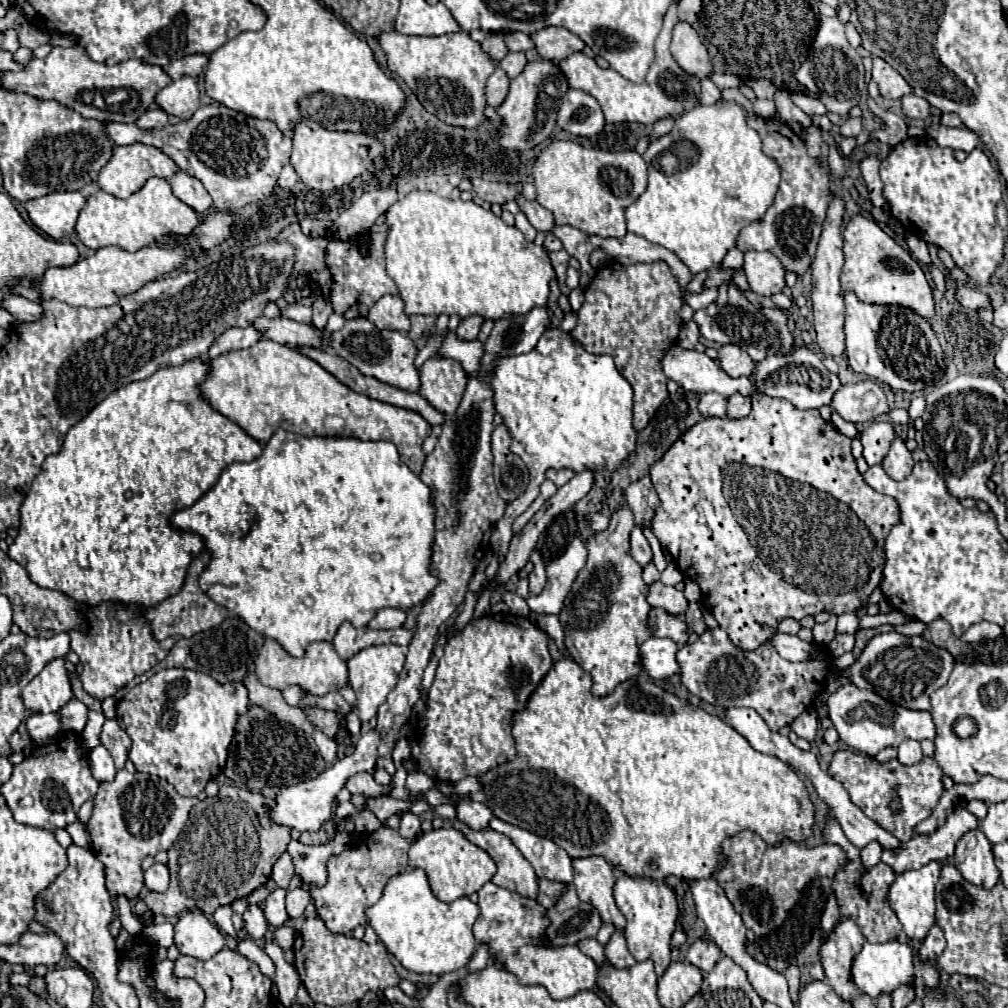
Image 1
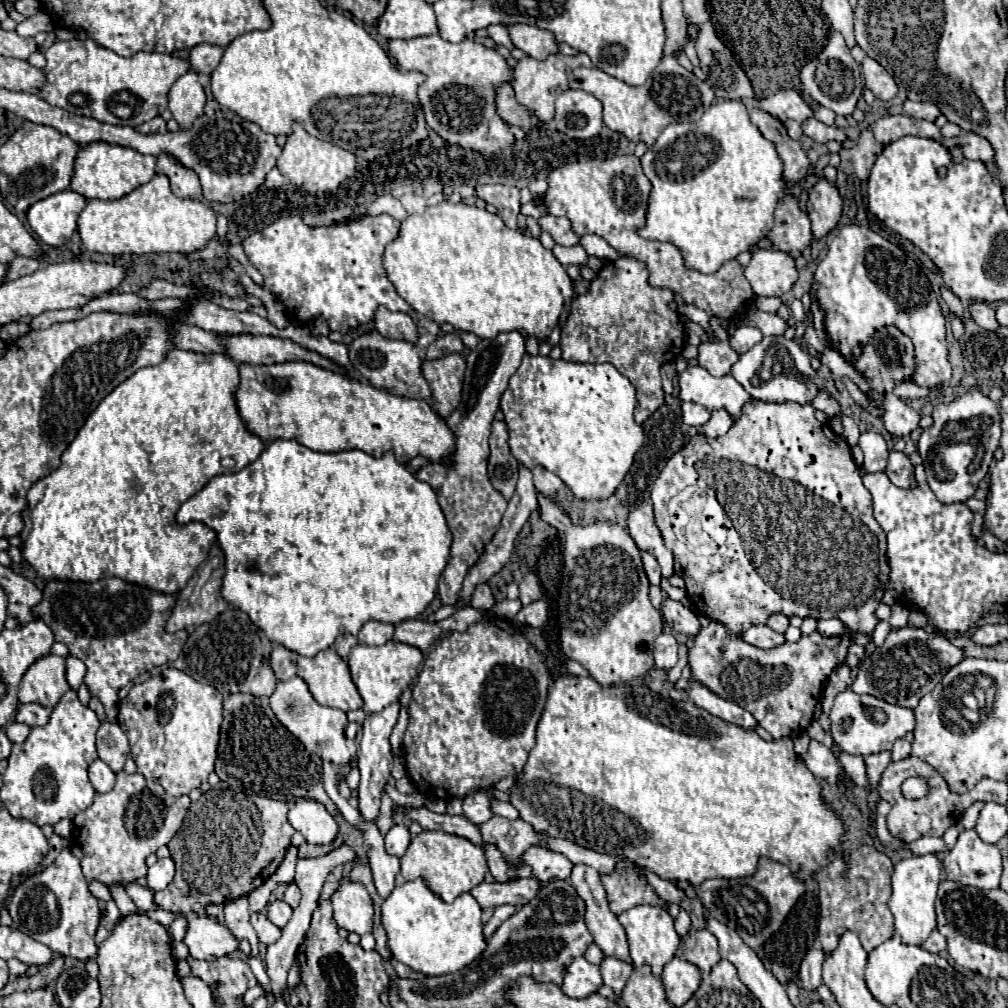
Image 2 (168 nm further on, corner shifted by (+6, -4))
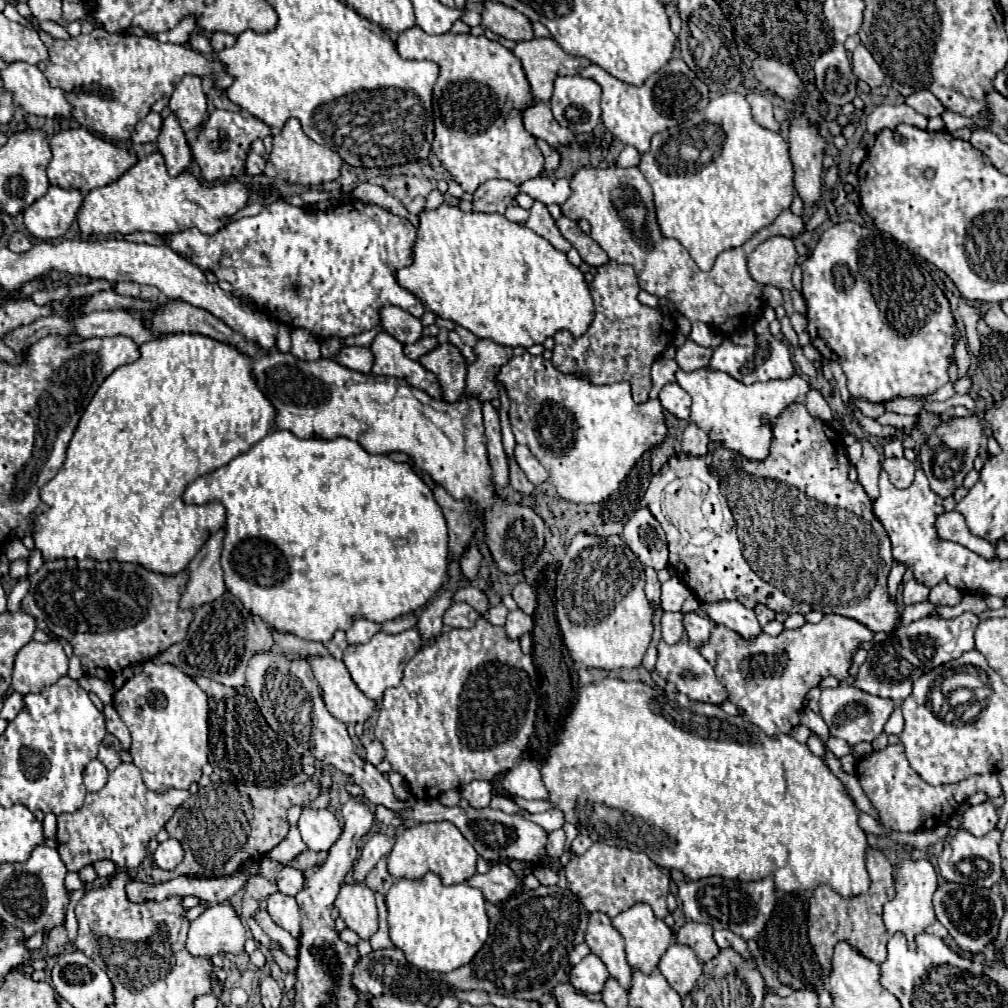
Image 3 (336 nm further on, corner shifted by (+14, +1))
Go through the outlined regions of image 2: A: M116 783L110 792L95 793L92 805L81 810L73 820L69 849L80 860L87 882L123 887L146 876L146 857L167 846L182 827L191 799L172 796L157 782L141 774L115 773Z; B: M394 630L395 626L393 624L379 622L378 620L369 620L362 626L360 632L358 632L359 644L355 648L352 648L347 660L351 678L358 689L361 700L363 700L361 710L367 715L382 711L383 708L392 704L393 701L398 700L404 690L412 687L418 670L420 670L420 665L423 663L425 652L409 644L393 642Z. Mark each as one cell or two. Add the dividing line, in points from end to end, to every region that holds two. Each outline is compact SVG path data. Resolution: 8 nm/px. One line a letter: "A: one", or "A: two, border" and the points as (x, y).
A: one
B: two, border (392, 639), (377, 645), (359, 643)

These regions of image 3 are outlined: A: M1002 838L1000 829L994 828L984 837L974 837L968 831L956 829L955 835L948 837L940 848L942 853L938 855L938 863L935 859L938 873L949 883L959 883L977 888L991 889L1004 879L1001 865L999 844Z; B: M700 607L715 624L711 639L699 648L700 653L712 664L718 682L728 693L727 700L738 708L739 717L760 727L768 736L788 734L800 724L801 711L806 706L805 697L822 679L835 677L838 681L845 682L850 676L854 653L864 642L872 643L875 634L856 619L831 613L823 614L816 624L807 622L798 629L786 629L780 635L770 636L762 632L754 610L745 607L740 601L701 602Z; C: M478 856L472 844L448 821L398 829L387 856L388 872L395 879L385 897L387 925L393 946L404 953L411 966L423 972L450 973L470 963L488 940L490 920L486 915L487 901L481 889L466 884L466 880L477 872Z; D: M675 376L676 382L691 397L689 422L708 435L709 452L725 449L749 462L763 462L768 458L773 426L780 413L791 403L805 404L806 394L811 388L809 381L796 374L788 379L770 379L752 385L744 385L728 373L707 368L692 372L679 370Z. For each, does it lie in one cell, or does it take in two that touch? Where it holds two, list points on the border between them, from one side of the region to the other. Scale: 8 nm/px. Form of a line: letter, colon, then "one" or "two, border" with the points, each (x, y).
A: one
B: two, border (715, 624), (727, 626), (746, 638), (761, 632)
C: two, border (395, 880), (398, 878), (415, 879), (426, 872), (434, 871), (445, 884), (465, 882)
D: one

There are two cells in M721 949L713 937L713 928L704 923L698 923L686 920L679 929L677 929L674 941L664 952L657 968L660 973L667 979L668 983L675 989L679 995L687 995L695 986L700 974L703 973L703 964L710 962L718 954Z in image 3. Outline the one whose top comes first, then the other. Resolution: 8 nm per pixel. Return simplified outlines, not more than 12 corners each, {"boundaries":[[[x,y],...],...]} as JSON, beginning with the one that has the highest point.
{"boundaries":[[[691,920],[674,941],[688,945],[701,964],[721,951],[713,928]],[[675,941],[657,968],[681,996],[692,991],[703,964]]]}

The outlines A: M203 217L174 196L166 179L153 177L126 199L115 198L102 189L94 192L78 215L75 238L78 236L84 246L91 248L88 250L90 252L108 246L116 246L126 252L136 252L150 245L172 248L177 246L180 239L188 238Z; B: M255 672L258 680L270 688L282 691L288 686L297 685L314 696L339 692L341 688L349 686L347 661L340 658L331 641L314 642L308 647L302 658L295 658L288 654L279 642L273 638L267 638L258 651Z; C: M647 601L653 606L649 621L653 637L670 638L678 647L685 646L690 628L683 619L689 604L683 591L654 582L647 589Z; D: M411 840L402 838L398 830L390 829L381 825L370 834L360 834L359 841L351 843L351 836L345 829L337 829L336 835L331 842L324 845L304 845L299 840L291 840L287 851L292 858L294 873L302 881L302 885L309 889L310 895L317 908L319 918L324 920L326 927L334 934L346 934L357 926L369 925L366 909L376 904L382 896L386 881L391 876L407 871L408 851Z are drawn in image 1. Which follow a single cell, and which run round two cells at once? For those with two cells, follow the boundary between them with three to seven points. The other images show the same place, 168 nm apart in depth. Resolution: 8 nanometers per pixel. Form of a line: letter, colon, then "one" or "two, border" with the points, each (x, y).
A: one
B: one
C: two, border (653, 608), (661, 607), (674, 615), (682, 617)
D: two, border (351, 843), (344, 851), (333, 855), (326, 862), (327, 876), (324, 883), (308, 888)

